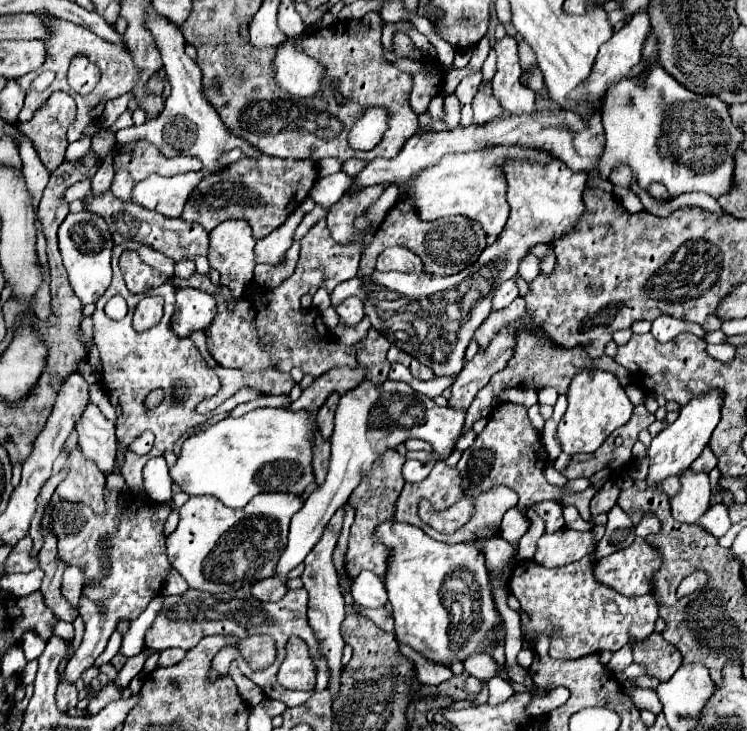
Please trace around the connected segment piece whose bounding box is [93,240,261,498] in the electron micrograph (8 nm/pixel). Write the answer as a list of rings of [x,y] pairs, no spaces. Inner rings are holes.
[[[130,240],[127,243],[115,245],[113,247],[113,252],[111,252],[113,270],[111,286],[109,286],[109,288],[105,290],[105,294],[99,298],[99,302],[95,304],[95,312],[93,312],[93,334],[95,334],[95,344],[97,344],[97,348],[99,348],[99,356],[101,356],[101,362],[103,362],[103,368],[101,368],[103,386],[105,386],[105,394],[107,394],[111,406],[113,406],[115,412],[117,412],[117,422],[115,422],[115,426],[117,426],[117,444],[125,448],[125,458],[123,458],[123,466],[121,466],[121,476],[125,478],[125,482],[127,482],[127,486],[129,486],[129,490],[131,490],[133,494],[147,498],[147,494],[145,494],[145,490],[143,490],[141,470],[143,470],[143,466],[145,466],[145,462],[147,462],[149,458],[153,458],[153,456],[163,456],[167,450],[173,450],[173,444],[175,444],[187,430],[193,430],[193,428],[201,426],[205,420],[208,420],[215,414],[229,412],[229,410],[233,410],[237,404],[249,402],[249,400],[253,400],[253,398],[257,398],[257,396],[261,396],[261,394],[257,394],[255,390],[241,390],[241,392],[233,394],[229,400],[225,400],[217,410],[205,415],[200,415],[195,412],[195,406],[197,406],[201,400],[211,398],[211,396],[217,394],[217,390],[219,390],[219,378],[217,378],[215,370],[209,368],[209,366],[205,364],[203,356],[201,356],[199,350],[193,346],[191,338],[175,338],[175,334],[173,334],[173,330],[171,330],[171,326],[169,326],[169,320],[171,320],[173,310],[175,310],[175,292],[177,292],[177,290],[173,290],[169,284],[159,286],[159,290],[151,290],[151,292],[147,292],[147,294],[143,294],[143,296],[131,294],[131,292],[127,290],[125,282],[121,280],[121,270],[119,270],[118,266],[119,256],[121,256],[122,252],[126,249],[137,250],[137,254],[140,255],[141,260],[146,264],[158,269],[163,274],[168,273],[170,276],[173,276],[175,262],[164,254],[156,250],[151,250],[151,248],[147,248],[147,245],[139,242]],[[115,294],[121,294],[121,296],[127,300],[127,304],[129,304],[127,316],[125,316],[123,320],[117,320],[117,322],[115,322],[115,320],[109,320],[109,318],[103,314],[103,306],[105,306],[105,302],[107,302],[107,298],[111,298],[111,296],[115,296]],[[145,296],[163,296],[163,300],[165,300],[165,304],[163,304],[163,318],[161,318],[161,322],[159,322],[157,326],[153,326],[151,330],[137,332],[137,330],[131,330],[131,316],[133,316],[133,310],[135,310],[137,302],[139,302],[141,298],[145,298]],[[157,388],[161,388],[161,390],[165,392],[165,394],[163,394],[163,400],[161,400],[161,404],[159,404],[155,410],[149,410],[149,408],[145,408],[145,396],[147,396],[151,390],[157,390]],[[145,430],[151,430],[151,432],[155,434],[153,450],[151,450],[147,456],[135,456],[135,454],[133,454],[131,450],[127,450],[127,448],[129,448],[131,442],[133,442],[139,434],[143,434]]]

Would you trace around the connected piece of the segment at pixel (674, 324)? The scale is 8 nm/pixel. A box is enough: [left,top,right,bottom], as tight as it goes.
[651,316,705,342]

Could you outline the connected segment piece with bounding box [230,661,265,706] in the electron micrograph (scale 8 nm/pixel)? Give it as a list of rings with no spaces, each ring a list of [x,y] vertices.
[[[235,661],[230,667],[230,677],[237,684],[237,689],[245,702],[250,703],[249,706],[256,706],[265,698],[261,688],[241,674]]]

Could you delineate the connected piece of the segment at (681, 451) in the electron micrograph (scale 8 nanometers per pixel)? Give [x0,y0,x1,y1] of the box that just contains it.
[647,390,723,486]

